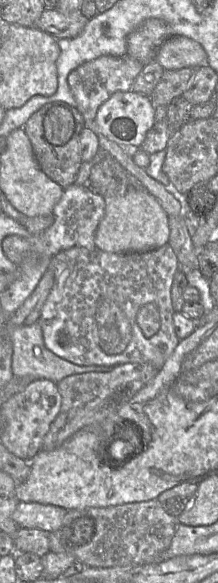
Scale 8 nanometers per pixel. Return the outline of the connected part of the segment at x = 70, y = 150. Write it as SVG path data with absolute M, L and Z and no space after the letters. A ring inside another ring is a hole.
M58 101L45 104L22 127L41 170L63 189L75 183L82 163L79 139L84 125L85 121L76 107Z

